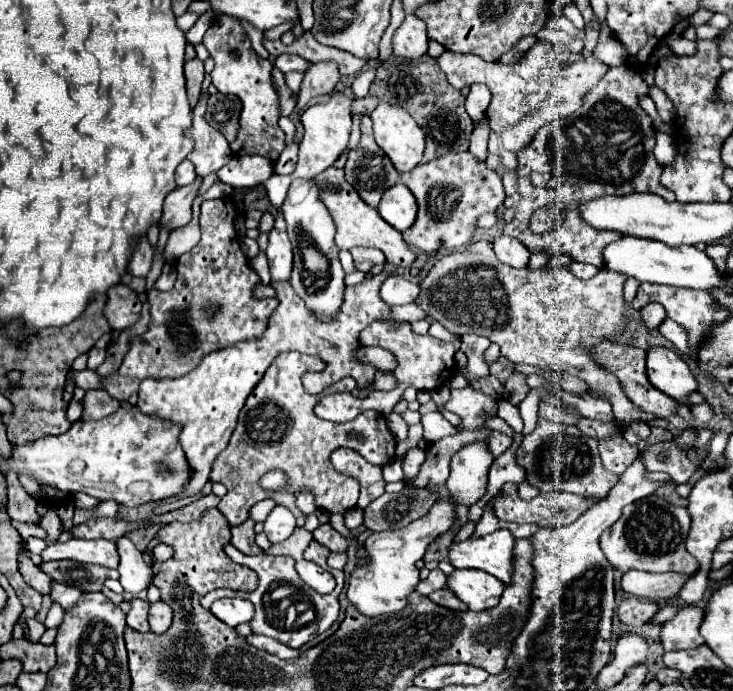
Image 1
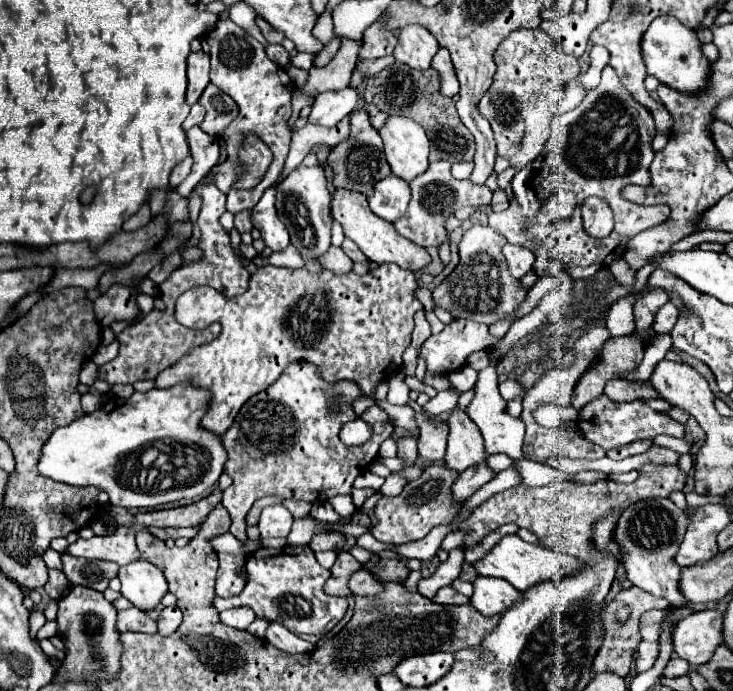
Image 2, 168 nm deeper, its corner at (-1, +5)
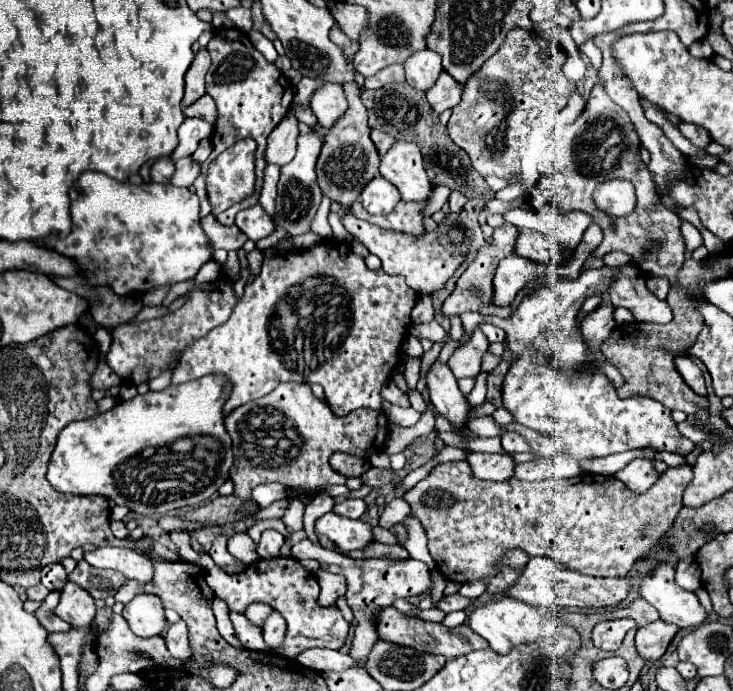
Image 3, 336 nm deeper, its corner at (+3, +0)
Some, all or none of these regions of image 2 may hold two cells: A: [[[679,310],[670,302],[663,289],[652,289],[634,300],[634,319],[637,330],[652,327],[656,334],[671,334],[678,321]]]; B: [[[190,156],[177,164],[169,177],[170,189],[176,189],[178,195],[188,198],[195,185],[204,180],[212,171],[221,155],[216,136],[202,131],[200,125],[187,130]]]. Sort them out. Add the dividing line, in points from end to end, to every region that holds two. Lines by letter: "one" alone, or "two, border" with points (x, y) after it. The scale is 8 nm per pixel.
A: two, border (669, 302), (666, 301), (656, 311), (652, 326)
B: two, border (190, 156), (193, 162), (188, 175), (176, 188)

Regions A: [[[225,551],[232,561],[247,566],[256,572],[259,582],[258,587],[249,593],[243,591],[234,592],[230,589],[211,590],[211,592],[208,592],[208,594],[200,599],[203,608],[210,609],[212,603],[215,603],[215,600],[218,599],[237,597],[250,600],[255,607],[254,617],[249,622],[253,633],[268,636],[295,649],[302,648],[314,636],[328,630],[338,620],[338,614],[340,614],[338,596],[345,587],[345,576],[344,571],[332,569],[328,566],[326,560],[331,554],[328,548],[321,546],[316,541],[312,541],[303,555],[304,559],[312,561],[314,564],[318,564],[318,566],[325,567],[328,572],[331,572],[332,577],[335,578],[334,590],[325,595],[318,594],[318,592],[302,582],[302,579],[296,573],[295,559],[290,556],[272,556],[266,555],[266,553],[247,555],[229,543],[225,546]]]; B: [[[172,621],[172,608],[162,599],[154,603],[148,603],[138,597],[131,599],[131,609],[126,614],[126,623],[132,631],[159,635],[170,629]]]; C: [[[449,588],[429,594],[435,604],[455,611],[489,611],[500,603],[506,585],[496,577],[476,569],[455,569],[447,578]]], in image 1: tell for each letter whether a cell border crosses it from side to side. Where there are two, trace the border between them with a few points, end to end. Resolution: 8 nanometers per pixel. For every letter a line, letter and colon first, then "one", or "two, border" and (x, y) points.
A: one
B: two, border (150, 603), (147, 620), (151, 632)
C: two, border (448, 589), (461, 599), (468, 608)

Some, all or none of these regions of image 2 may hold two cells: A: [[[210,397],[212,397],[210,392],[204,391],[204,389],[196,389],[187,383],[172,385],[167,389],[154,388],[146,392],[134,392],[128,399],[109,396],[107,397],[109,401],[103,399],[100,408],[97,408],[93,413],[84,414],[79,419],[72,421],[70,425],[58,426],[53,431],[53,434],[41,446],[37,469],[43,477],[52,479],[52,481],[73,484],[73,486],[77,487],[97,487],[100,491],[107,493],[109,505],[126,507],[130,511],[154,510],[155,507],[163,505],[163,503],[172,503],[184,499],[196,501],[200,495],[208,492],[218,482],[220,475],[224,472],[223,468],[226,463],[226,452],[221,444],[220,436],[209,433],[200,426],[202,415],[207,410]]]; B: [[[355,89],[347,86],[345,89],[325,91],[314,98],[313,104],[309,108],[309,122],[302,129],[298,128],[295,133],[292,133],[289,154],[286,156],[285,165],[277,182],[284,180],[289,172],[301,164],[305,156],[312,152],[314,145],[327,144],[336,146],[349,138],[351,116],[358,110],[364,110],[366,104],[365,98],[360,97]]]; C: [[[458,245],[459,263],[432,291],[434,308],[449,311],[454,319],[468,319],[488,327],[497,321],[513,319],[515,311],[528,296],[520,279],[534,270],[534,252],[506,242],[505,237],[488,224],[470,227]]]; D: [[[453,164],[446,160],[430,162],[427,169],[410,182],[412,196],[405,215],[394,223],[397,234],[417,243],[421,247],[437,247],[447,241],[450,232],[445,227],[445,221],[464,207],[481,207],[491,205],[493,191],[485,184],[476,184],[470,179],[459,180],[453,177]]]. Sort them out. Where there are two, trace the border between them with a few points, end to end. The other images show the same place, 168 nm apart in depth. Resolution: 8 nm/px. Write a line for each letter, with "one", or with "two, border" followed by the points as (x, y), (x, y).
A: one
B: two, border (360, 97), (354, 107), (331, 128), (309, 122)
C: two, border (506, 242), (501, 252), (508, 271), (519, 280)
D: one

